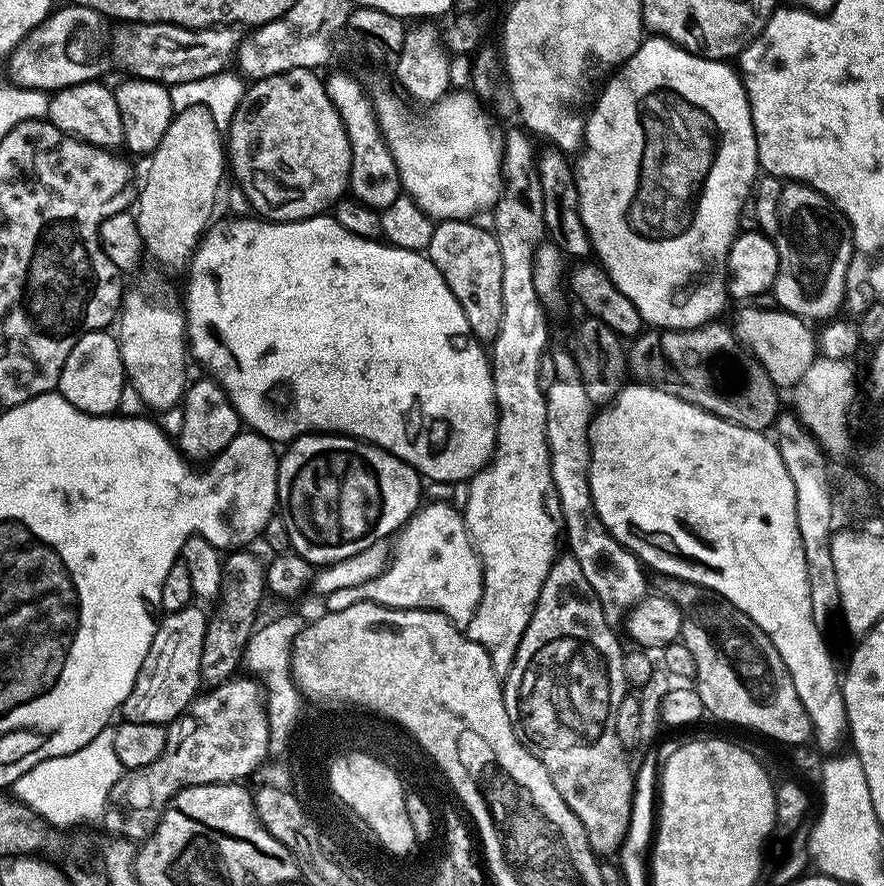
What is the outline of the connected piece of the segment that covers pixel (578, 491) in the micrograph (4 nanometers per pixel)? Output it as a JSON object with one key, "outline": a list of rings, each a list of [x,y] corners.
{"outline":[[[564,348],[552,352],[556,377],[546,390],[546,436],[550,450],[550,464],[554,474],[554,486],[558,490],[558,502],[564,519],[563,539],[567,551],[582,566],[586,582],[600,599],[600,605],[609,622],[616,616],[623,617],[632,605],[644,599],[649,591],[644,581],[645,569],[634,553],[621,546],[606,530],[594,510],[594,498],[588,481],[588,467],[592,453],[592,437],[588,431],[592,425],[594,405],[586,398],[586,386],[582,386],[575,355]]]}

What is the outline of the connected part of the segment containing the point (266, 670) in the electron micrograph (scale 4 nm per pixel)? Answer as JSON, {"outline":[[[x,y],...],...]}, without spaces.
{"outline":[[[276,616],[273,620],[268,620],[259,625],[255,632],[248,640],[244,648],[243,667],[249,668],[251,675],[262,685],[262,696],[266,701],[268,714],[268,738],[273,745],[289,743],[288,729],[292,726],[292,720],[302,711],[302,697],[300,689],[296,687],[292,680],[292,643],[295,642],[296,636],[304,628],[306,623],[305,617],[300,616]]]}

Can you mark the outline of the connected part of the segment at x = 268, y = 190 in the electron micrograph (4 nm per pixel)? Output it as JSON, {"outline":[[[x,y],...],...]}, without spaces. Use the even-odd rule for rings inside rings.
{"outline":[[[299,68],[282,74],[274,74],[270,78],[257,80],[247,85],[242,102],[238,106],[238,110],[234,110],[234,118],[226,129],[226,160],[230,165],[231,175],[232,172],[236,175],[236,180],[240,183],[245,198],[252,203],[253,210],[251,209],[251,211],[266,220],[283,222],[286,220],[308,220],[312,216],[323,216],[349,191],[350,142],[346,138],[344,123],[342,118],[338,118],[338,110],[334,110],[330,98],[326,98],[323,79],[310,68]]]}

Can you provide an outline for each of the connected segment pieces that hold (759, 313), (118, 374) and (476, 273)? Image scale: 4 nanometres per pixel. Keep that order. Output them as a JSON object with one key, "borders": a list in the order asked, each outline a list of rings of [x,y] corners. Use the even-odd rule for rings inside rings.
{"borders":[[[[756,304],[745,305],[735,322],[732,322],[733,332],[743,347],[746,347],[769,374],[779,389],[786,390],[795,387],[803,374],[809,369],[818,354],[818,340],[815,331],[810,330],[811,325],[803,317],[796,316],[781,308],[758,308]]],[[[111,331],[91,332],[70,350],[70,358],[62,366],[58,391],[78,410],[91,416],[110,416],[120,407],[122,390],[126,387],[124,363],[120,353],[120,341]]],[[[471,219],[460,220],[460,298],[458,302],[477,340],[491,342],[500,333],[504,314],[502,250],[498,250],[495,231],[485,228],[479,228]]]]}

